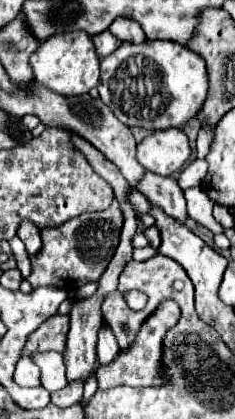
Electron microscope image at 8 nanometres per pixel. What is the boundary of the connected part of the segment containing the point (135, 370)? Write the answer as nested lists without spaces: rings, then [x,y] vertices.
[[[165,299],[159,303],[157,311],[147,317],[147,321],[139,327],[133,343],[123,349],[109,365],[103,365],[97,369],[97,379],[99,379],[99,389],[111,389],[117,385],[131,383],[133,387],[149,387],[149,385],[163,385],[161,377],[161,337],[165,335],[167,329],[171,329],[181,317],[181,309],[177,303],[171,299]]]

